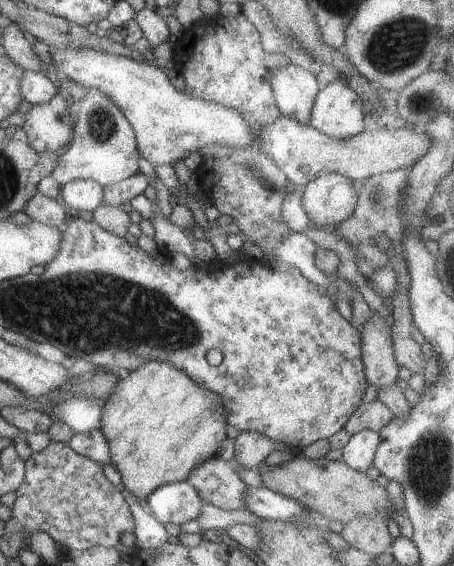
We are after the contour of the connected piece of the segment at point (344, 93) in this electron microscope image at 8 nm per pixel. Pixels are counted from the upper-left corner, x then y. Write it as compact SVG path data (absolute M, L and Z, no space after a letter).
M331 82L317 93L310 125L337 139L350 138L363 132L362 99L347 84Z

